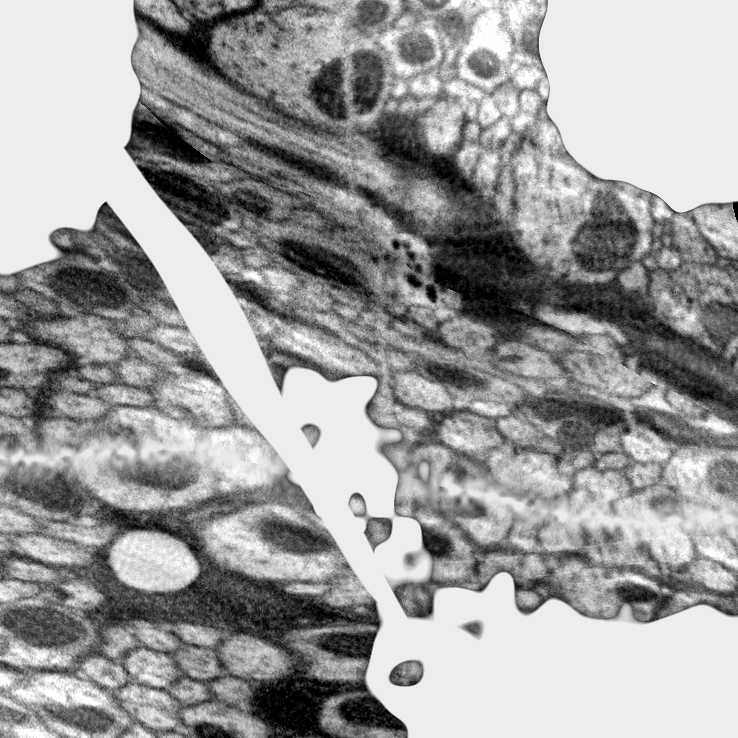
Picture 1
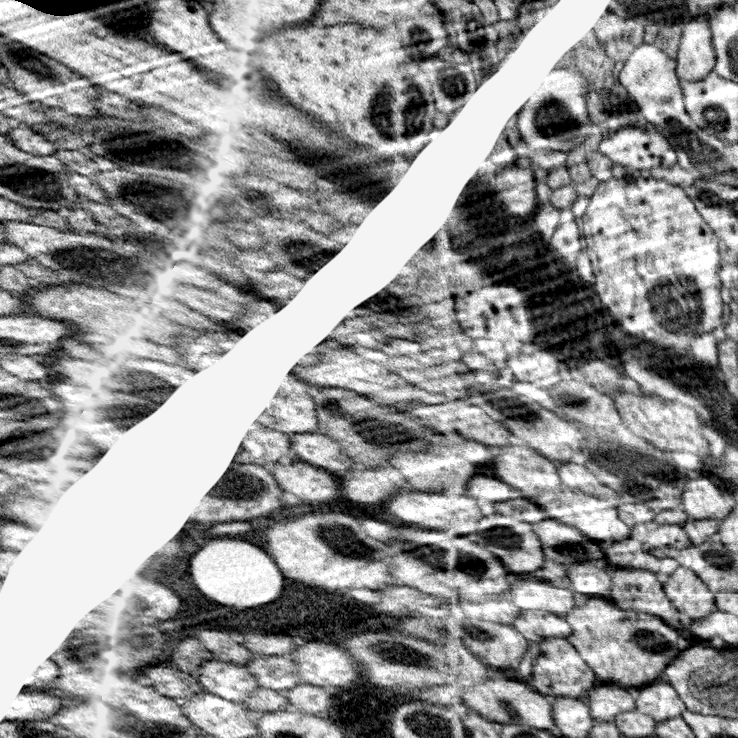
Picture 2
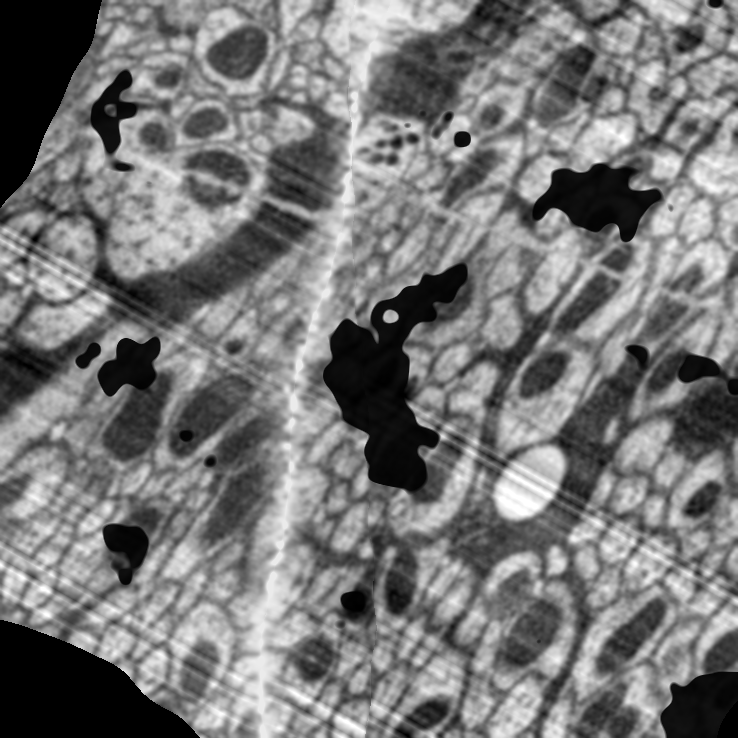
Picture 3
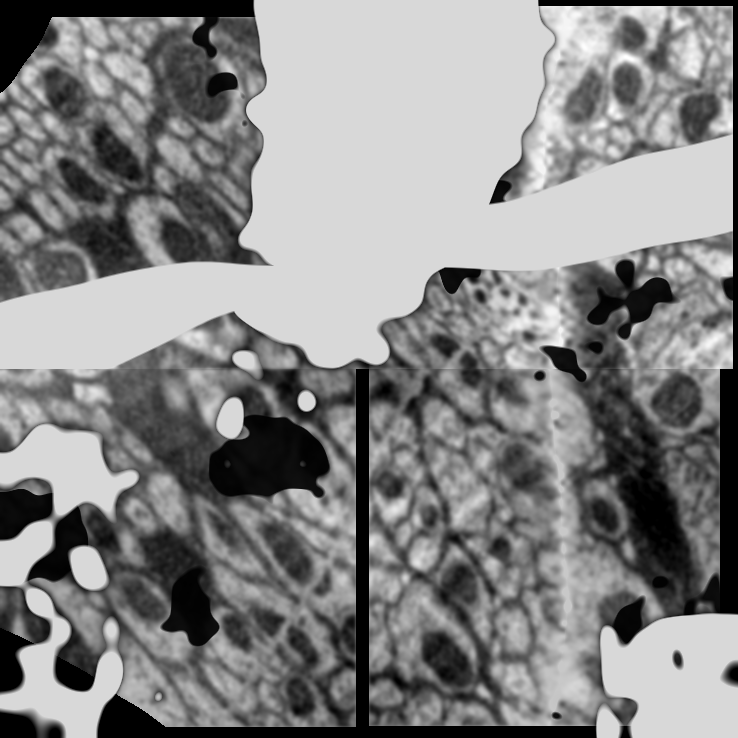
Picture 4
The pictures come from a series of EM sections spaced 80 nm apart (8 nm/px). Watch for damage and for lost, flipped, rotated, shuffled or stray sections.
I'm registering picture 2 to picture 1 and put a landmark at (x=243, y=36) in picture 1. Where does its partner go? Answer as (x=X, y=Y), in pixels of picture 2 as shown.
(x=299, y=46)

